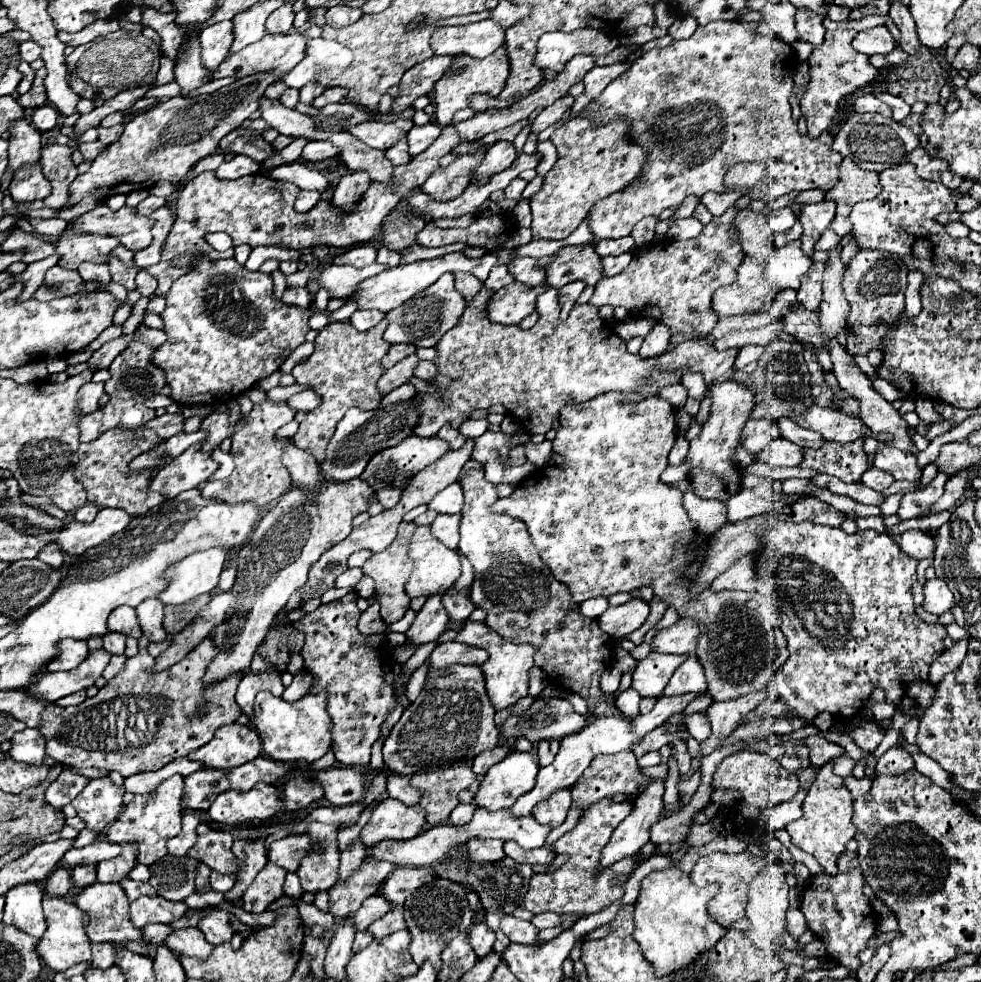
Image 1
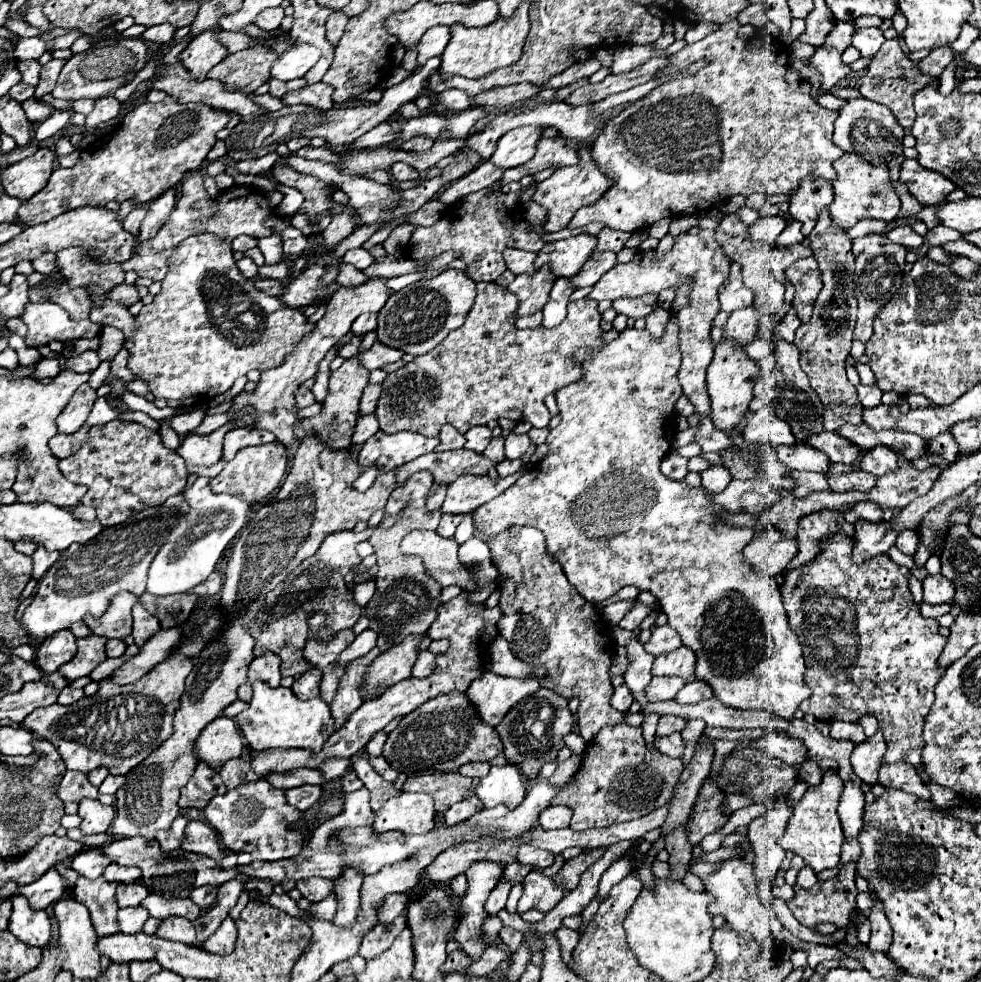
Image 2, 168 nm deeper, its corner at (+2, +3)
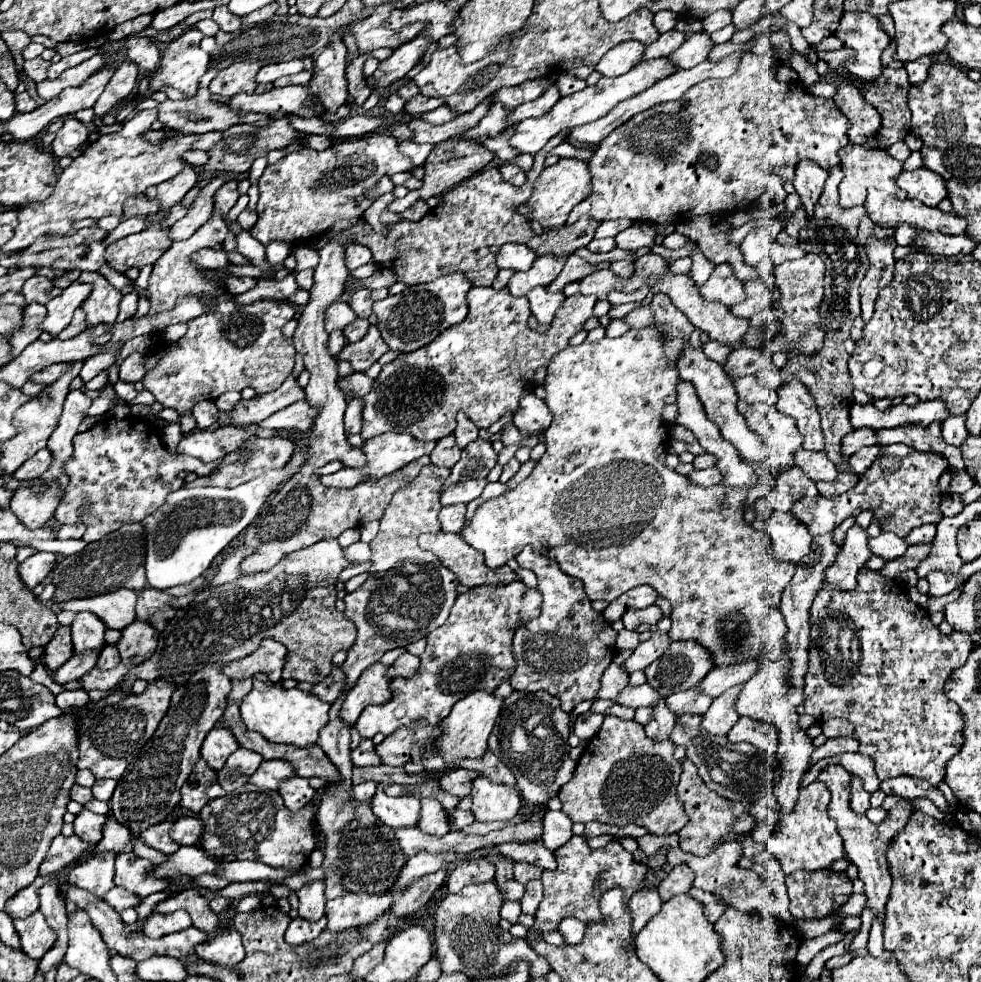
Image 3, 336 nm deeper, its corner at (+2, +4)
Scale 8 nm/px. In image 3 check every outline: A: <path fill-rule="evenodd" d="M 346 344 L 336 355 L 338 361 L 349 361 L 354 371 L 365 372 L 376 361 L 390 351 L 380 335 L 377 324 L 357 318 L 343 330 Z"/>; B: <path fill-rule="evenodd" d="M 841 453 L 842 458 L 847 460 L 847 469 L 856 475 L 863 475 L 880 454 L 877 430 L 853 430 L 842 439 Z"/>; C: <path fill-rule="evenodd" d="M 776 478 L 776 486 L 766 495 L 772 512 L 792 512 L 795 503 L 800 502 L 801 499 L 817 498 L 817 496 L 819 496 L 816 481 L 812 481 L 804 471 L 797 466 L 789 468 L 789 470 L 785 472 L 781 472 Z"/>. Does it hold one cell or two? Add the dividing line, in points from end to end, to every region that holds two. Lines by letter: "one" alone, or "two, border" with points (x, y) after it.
A: two, border (369, 323), (366, 332), (360, 339), (346, 342)
B: two, border (878, 445), (863, 446), (847, 461)
C: one

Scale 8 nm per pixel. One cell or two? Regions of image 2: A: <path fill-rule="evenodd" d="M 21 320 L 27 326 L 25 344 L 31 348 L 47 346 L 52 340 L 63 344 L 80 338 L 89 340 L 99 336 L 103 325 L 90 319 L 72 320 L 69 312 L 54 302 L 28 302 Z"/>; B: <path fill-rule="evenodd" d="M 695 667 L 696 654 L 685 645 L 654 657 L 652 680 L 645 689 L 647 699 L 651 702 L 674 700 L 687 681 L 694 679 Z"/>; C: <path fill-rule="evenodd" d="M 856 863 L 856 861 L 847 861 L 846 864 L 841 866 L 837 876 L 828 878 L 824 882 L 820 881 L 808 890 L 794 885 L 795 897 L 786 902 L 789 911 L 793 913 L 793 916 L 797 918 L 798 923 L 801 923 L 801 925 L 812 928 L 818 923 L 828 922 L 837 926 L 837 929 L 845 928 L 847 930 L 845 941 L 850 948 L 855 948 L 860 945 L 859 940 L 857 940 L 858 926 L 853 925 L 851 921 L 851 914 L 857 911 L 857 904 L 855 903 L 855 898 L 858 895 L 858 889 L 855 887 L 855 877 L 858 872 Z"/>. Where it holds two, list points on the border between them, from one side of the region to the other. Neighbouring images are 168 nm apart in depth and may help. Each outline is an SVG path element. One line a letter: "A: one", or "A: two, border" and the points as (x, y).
A: one
B: two, border (652, 677), (678, 675), (686, 681)
C: one

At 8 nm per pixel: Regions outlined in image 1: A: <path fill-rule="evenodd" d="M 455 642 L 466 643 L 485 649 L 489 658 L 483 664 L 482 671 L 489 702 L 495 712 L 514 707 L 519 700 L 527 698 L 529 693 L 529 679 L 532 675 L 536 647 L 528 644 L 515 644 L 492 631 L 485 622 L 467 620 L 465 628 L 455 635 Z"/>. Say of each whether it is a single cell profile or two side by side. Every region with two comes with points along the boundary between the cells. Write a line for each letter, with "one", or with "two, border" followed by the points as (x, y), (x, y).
A: one

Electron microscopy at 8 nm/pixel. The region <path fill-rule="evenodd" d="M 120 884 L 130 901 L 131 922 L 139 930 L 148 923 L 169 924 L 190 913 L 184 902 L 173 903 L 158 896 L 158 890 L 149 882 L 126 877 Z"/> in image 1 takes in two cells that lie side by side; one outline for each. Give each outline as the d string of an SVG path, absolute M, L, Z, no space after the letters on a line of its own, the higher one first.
M126 877L121 880L120 884L122 889L125 890L127 900L130 902L136 901L139 897L158 896L158 890L150 885L149 882L141 882Z
M144 896L130 902L130 918L133 925L140 930L148 923L169 924L174 919L189 914L189 909L184 902L173 903L160 896Z

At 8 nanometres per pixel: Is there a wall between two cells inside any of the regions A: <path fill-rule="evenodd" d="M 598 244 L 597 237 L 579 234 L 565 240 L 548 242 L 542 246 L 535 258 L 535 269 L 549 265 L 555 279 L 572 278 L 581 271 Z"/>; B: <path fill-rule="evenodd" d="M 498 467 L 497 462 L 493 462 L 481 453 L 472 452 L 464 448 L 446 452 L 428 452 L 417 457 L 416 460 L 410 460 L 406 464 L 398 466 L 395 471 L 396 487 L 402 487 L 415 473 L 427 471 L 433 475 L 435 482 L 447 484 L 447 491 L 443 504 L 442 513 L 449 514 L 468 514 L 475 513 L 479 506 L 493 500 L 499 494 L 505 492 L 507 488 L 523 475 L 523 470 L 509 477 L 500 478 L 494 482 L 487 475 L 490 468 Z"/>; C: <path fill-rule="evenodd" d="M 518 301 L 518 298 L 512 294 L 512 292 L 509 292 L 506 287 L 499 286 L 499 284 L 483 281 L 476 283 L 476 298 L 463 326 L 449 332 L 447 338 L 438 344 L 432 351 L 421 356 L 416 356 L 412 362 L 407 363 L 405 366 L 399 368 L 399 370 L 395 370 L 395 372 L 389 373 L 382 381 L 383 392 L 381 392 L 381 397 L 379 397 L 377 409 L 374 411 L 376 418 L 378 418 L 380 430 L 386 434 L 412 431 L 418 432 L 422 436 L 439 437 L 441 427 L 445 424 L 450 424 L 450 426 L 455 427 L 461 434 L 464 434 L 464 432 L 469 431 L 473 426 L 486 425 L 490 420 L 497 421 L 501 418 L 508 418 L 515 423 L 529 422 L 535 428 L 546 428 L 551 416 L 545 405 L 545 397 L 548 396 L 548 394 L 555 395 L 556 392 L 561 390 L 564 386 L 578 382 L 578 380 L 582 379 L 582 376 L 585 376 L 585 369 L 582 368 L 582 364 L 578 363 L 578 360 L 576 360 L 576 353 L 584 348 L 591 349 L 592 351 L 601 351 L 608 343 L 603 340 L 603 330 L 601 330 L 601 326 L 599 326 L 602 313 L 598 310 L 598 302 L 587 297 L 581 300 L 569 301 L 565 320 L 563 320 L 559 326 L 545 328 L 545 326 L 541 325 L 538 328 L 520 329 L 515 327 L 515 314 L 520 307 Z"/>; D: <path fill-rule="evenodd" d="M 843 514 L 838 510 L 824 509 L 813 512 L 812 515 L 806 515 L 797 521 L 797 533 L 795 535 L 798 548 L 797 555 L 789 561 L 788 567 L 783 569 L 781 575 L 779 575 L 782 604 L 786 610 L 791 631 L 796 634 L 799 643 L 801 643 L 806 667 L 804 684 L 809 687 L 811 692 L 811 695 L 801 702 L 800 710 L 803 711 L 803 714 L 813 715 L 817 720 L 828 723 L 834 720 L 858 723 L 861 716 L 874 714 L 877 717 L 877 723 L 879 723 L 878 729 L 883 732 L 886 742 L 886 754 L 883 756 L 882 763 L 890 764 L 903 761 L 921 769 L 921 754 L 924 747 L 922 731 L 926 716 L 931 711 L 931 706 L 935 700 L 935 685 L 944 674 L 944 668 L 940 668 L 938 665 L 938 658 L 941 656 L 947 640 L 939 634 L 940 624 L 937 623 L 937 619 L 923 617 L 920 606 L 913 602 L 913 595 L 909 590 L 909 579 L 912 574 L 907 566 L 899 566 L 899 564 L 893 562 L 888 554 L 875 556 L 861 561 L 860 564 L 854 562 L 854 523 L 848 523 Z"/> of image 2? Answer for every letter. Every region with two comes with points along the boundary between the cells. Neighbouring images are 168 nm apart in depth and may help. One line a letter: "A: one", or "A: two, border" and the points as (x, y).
A: one
B: two, border (486, 475), (465, 473), (447, 484)
C: one
D: two, border (853, 537), (840, 533), (827, 534), (819, 543), (819, 550), (806, 563), (787, 568)

